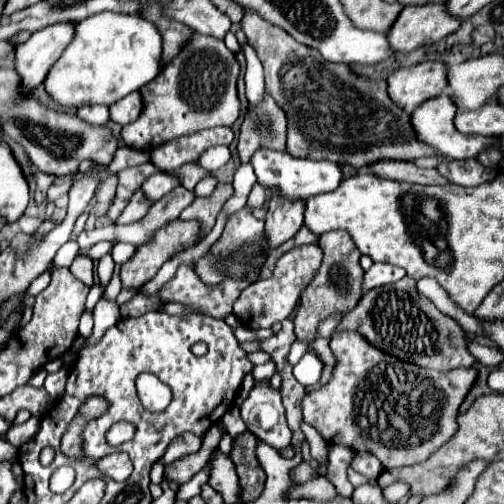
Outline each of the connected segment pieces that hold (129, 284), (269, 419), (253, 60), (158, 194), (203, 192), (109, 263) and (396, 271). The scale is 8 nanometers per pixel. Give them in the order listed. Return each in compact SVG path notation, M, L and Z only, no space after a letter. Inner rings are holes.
M180 219L160 229L148 245L138 247L138 253L122 265L122 289L138 289L148 283L168 259L194 245L198 231L200 225L196 221L184 223Z
M268 379L254 385L248 399L240 407L242 419L248 429L272 447L288 447L292 431L284 417L284 405L280 391L270 385Z
M244 45L242 51L246 57L246 97L250 105L256 105L258 101L262 101L262 93L264 93L262 65L256 57L256 51L250 45Z
M154 173L150 179L144 181L142 185L142 193L150 203L160 201L166 193L170 193L174 187L180 187L182 181L178 175L172 173Z
M206 177L199 181L194 188L194 194L196 197L207 197L213 193L218 181L214 177Z
M112 241L111 250L98 261L98 277L100 277L100 285L102 289L106 289L106 285L110 283L112 279L112 273L114 273L114 261L112 259L112 250L113 247L117 244L116 241Z
M374 263L368 271L366 271L366 277L364 277L364 291L370 291L374 287L380 287L380 285L388 285L388 283L394 283L398 279L402 279L406 275L406 271L402 267L396 267L396 265L390 265L390 263Z

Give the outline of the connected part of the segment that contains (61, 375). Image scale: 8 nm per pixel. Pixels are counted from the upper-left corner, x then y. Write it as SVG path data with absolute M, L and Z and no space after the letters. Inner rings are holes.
M64 367L60 371L56 371L56 373L48 373L44 389L50 393L52 399L58 399L62 395L62 389L66 385L66 377L68 377L68 371Z

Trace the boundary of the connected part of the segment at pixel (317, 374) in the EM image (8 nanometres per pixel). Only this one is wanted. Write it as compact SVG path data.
M306 353L300 359L300 363L294 367L294 377L304 387L316 385L320 381L320 377L322 377L322 363L316 357L312 357L310 353Z

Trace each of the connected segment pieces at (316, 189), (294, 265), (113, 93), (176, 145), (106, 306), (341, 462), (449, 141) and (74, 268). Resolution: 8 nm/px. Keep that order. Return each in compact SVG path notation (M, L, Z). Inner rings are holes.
M260 149L258 153L254 153L250 165L254 167L258 183L268 191L268 195L278 195L284 201L308 201L314 195L334 191L342 181L342 173L338 173L338 165L332 161L300 159L290 157L288 153L274 153L268 149Z
M300 245L300 247L294 247L292 251L284 253L276 267L274 267L274 273L270 279L260 279L260 281L254 281L252 285L248 285L238 301L234 303L234 315L240 319L240 323L248 329L268 329L272 327L274 323L278 321L284 321L296 307L300 295L304 293L304 289L310 285L310 281L314 279L318 267L322 263L322 249L320 245Z
M98 13L74 25L74 37L62 57L50 67L44 89L48 97L68 111L84 105L114 105L132 91L152 81L158 73L162 37L150 21L138 15Z
M230 127L206 129L202 133L194 133L190 137L180 137L178 141L170 141L162 145L162 149L150 151L150 163L158 171L174 171L186 163L196 161L208 147L228 145L234 139Z
M102 293L100 301L94 307L94 333L85 339L84 346L98 343L98 337L102 337L102 333L112 327L116 321L120 319L120 311L118 311L118 303L106 299L106 295Z
M330 445L330 453L328 453L328 481L336 487L338 495L342 497L350 497L354 491L354 485L348 481L348 467L352 463L354 451L350 451L348 447L342 445Z
M442 95L442 97L434 97L426 103L422 103L412 115L410 115L410 123L412 123L412 129L418 137L420 143L426 143L430 145L432 149L436 149L438 153L446 155L446 157L452 157L452 159L472 159L476 157L484 147L492 145L492 143L498 143L498 137L474 137L474 135L462 135L454 129L454 115L456 115L456 105L454 105L454 99L450 95Z
M76 257L74 263L70 265L70 271L87 287L94 284L94 269L90 269L90 261L86 257Z

